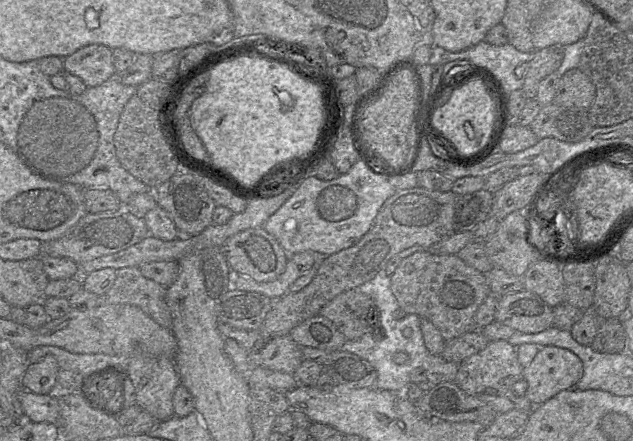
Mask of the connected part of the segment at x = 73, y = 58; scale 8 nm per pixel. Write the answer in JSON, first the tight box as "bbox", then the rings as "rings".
{"bbox":[63,44,117,87],"rings":[[[91,44],[65,57],[63,68],[80,78],[87,87],[99,86],[117,75],[112,57],[113,49]]]}

